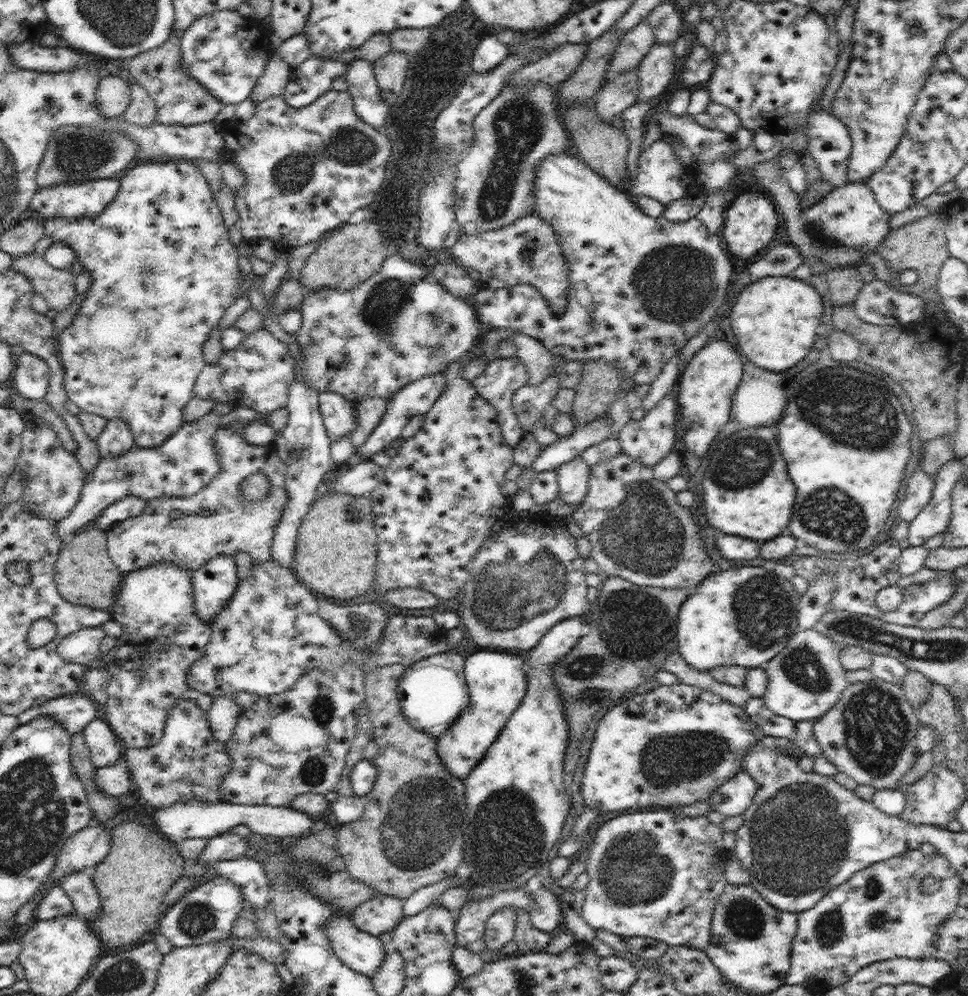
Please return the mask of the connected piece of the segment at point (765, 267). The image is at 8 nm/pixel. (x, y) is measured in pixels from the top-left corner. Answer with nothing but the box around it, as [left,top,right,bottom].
[748,244,804,282]

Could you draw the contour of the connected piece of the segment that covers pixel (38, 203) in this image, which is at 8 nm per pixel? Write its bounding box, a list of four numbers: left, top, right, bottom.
[29,177,120,219]

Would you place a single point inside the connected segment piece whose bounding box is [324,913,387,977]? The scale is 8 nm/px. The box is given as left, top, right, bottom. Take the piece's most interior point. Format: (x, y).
(364, 953)

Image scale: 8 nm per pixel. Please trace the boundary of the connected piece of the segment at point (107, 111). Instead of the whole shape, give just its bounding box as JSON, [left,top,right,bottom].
[96,73,132,119]

